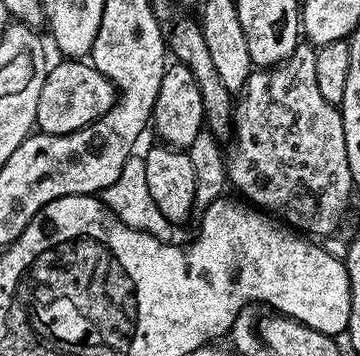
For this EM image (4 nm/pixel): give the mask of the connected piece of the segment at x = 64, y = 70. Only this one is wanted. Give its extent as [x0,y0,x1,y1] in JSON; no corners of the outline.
[35,58,117,136]

